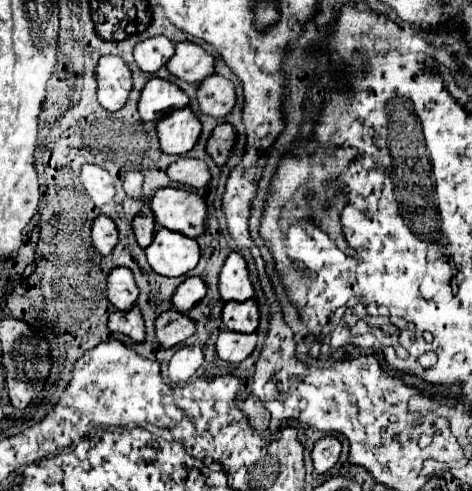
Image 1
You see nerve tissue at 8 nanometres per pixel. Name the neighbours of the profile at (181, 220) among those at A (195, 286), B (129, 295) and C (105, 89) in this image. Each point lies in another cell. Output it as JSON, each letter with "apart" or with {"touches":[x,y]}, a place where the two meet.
{"A":"apart","B":"apart","C":"apart"}

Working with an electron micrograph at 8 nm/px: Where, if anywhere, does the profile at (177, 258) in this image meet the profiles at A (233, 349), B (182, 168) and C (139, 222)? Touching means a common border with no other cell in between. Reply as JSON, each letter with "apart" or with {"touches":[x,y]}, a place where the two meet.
{"A":"apart","B":"apart","C":{"touches":[152,239]}}

